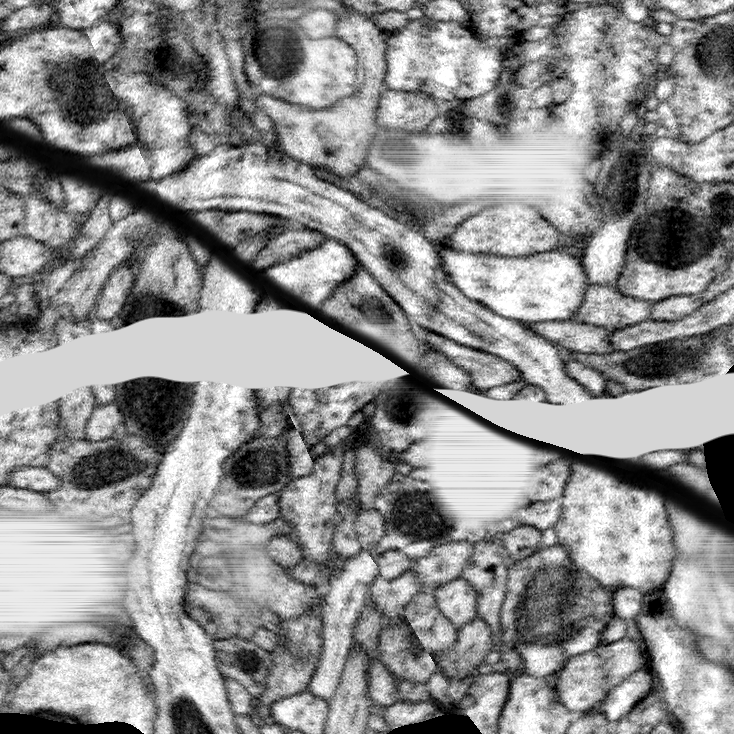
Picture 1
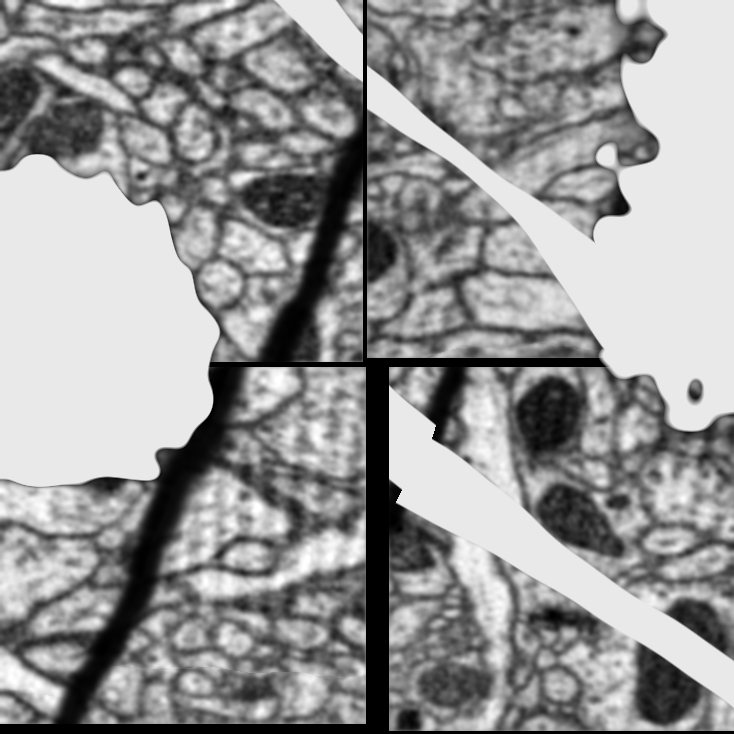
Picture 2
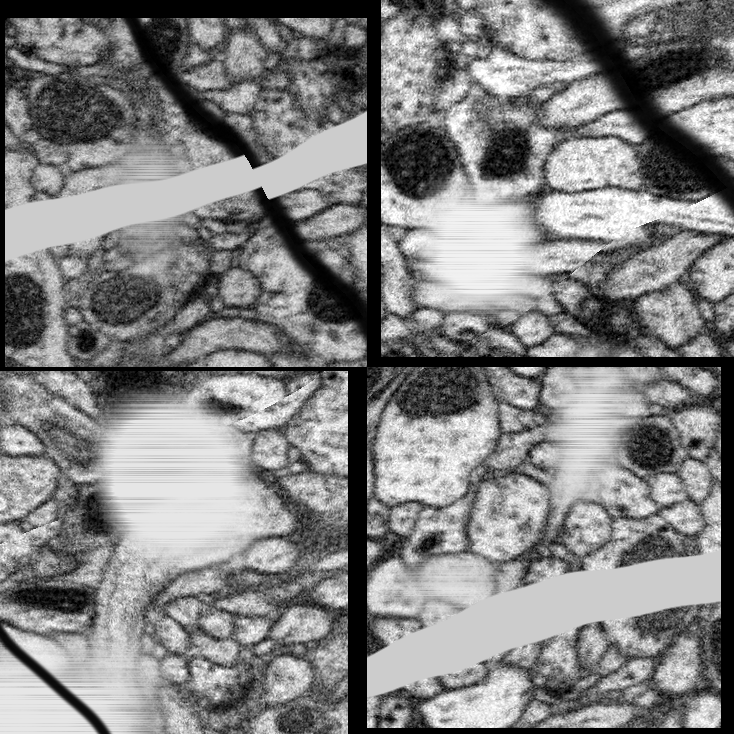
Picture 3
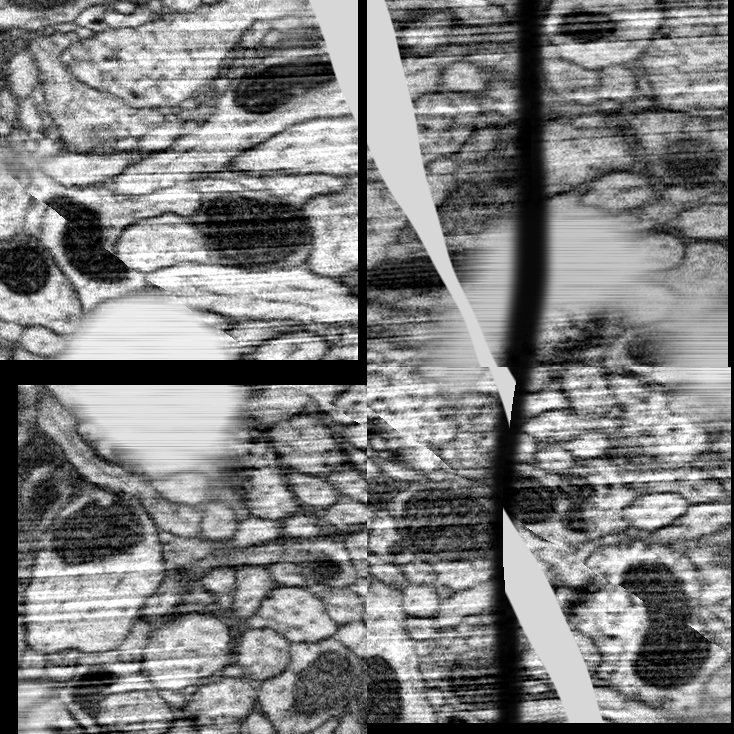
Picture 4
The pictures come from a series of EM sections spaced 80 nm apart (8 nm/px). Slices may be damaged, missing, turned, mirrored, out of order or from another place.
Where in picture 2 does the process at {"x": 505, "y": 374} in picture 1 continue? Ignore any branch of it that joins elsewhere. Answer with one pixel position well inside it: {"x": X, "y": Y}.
{"x": 222, "y": 39}

